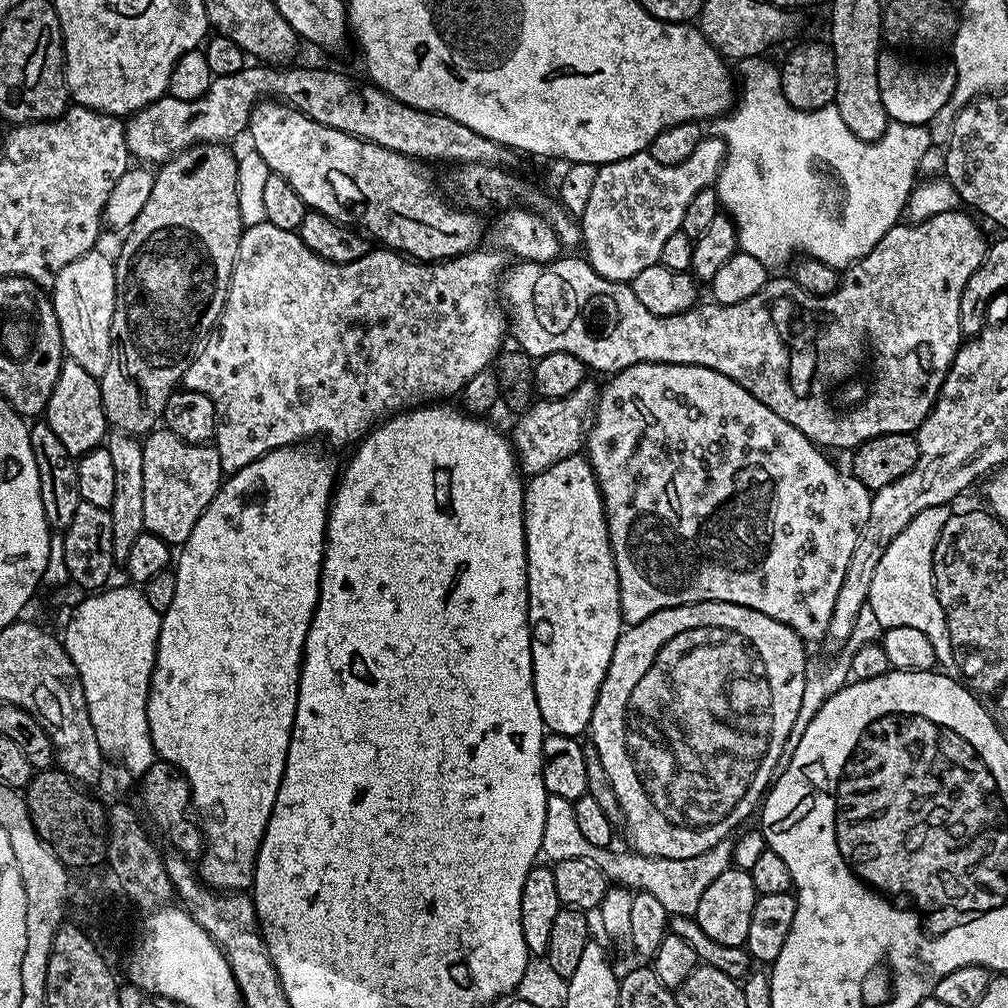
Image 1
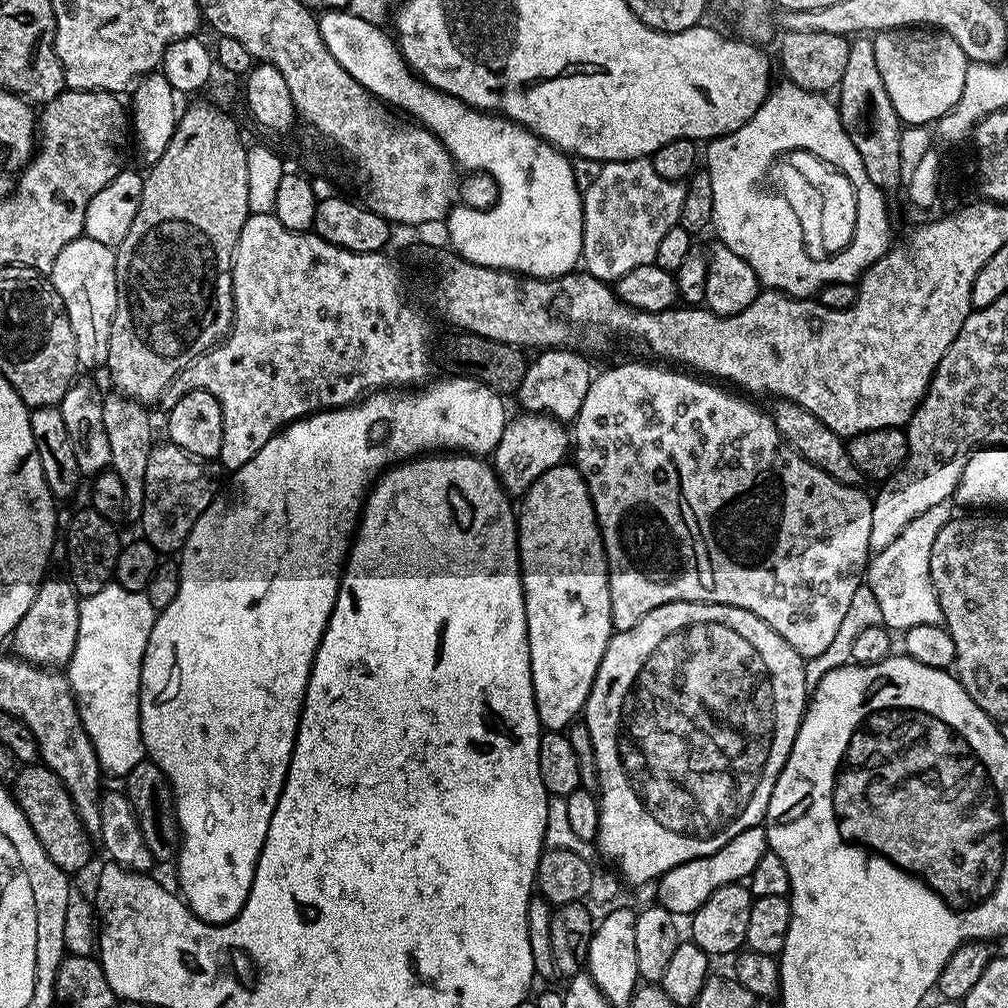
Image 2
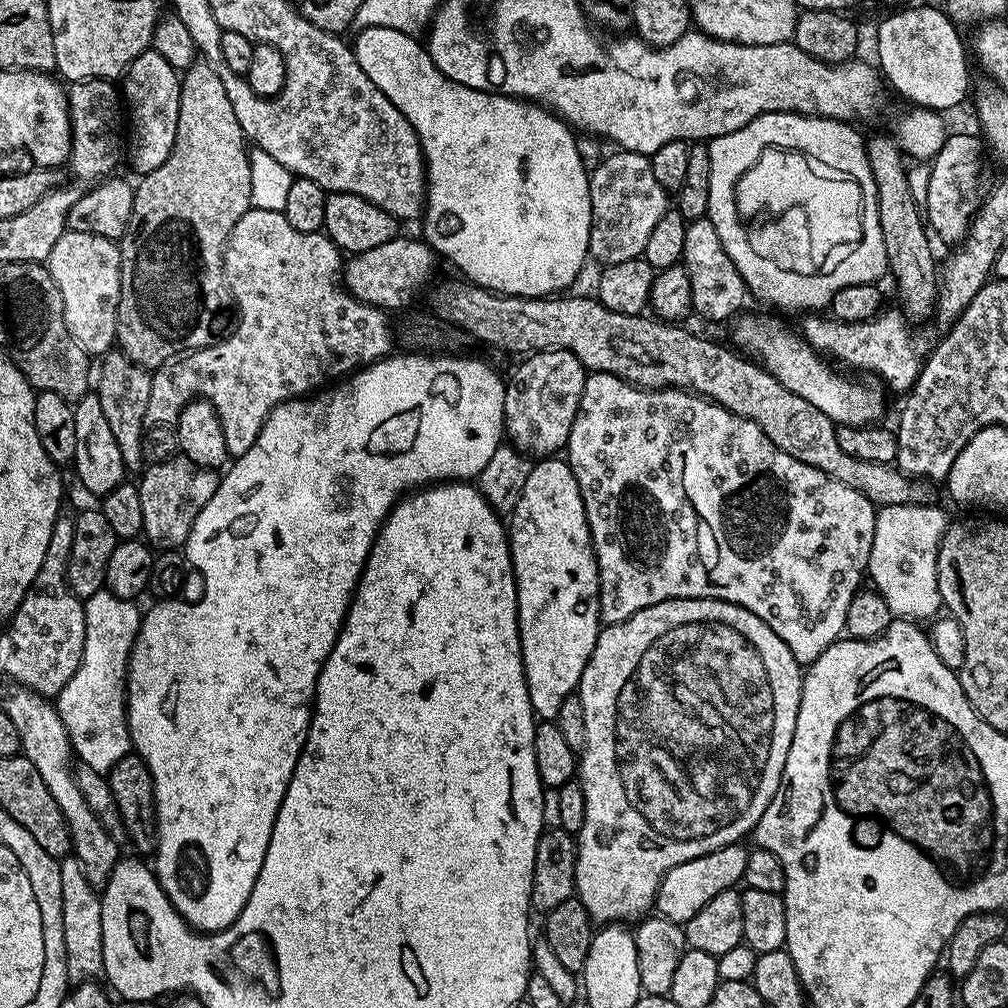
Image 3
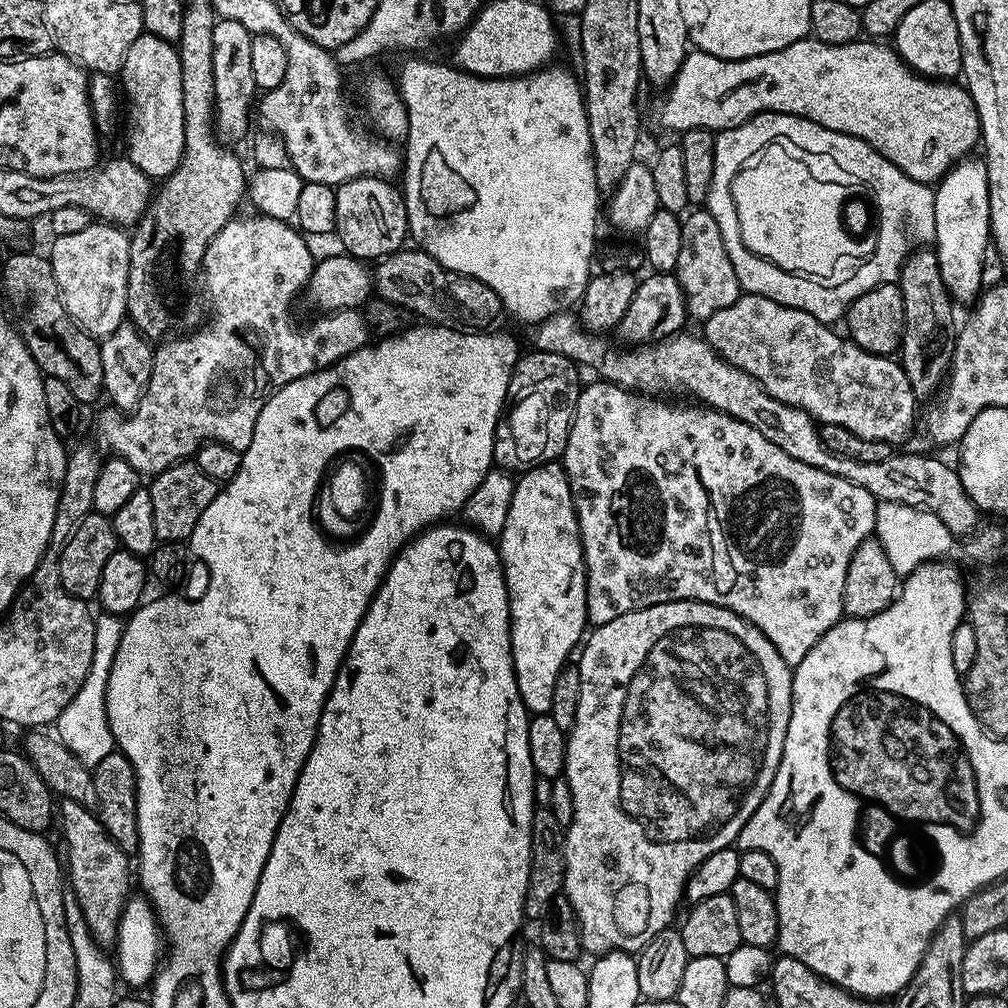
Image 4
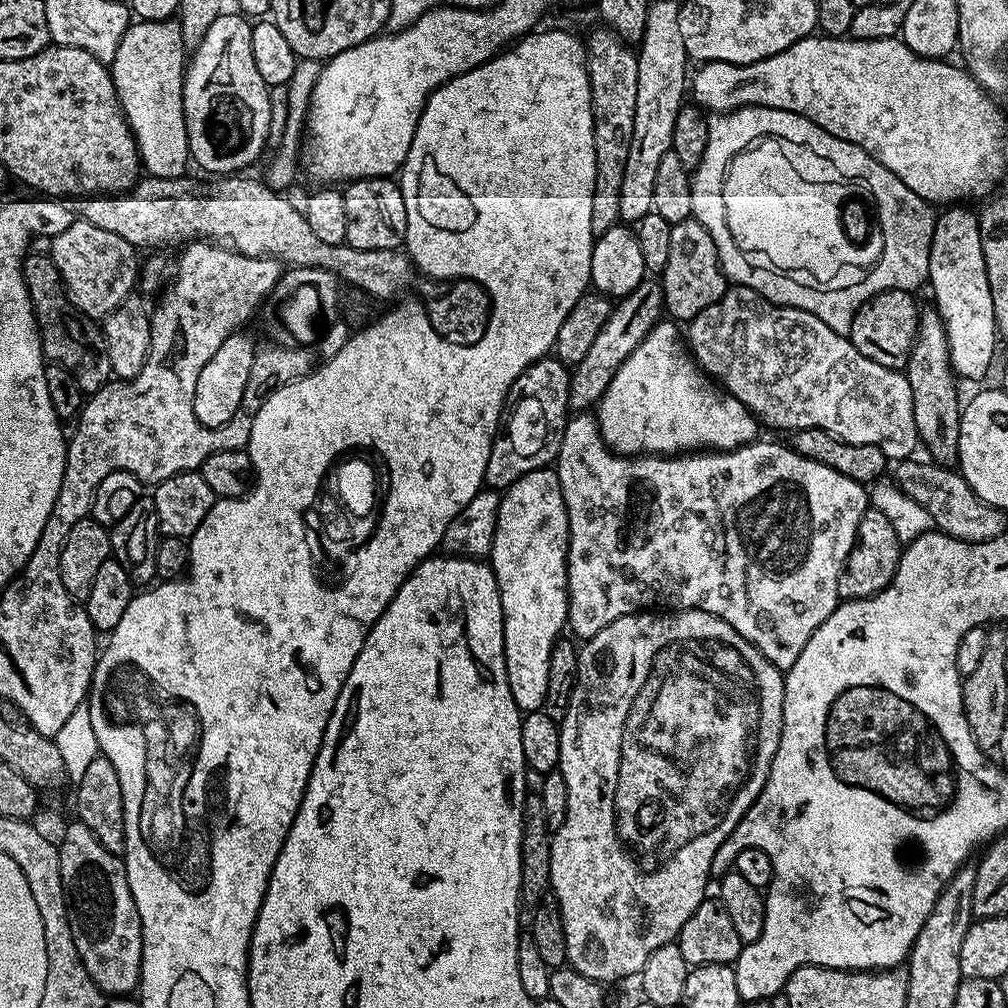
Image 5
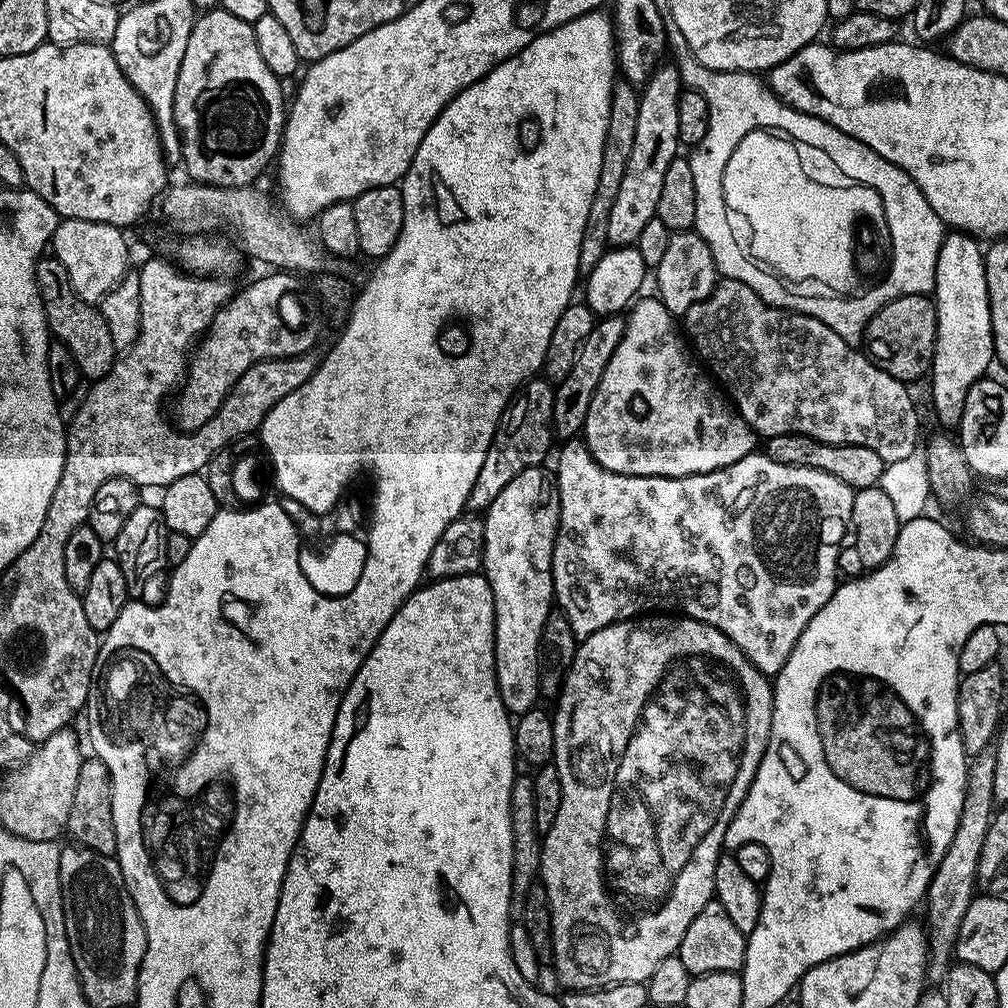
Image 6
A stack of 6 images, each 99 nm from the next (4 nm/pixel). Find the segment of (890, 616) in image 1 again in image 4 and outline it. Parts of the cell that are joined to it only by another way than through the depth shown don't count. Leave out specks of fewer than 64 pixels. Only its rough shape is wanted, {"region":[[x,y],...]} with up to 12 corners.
{"region":[[881,500],[875,539],[903,578],[947,557],[954,537],[934,514]]}

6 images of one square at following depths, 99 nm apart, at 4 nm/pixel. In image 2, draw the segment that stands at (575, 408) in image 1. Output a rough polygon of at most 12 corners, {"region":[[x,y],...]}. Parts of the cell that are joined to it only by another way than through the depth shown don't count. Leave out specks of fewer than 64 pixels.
{"region":[[548,414],[513,415],[490,454],[509,497],[565,463],[570,432]]}

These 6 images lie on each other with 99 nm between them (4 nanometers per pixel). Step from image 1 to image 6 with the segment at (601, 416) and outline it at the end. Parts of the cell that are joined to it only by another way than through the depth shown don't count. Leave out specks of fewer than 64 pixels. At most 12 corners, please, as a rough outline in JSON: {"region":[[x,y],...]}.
{"region":[[763,451],[554,467],[552,591],[775,678],[838,586],[854,489]]}

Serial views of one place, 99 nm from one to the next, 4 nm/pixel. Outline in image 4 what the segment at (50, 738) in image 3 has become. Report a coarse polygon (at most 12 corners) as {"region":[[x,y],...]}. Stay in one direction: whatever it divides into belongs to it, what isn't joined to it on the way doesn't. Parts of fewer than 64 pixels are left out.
{"region":[[58,804],[66,880],[101,946],[115,945],[129,853],[100,817]]}

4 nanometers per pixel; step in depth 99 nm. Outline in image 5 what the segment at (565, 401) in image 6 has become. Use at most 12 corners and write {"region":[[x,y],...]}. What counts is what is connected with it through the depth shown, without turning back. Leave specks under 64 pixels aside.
{"region":[[661,281],[615,301],[571,369],[568,407],[599,405],[618,366],[665,312]]}

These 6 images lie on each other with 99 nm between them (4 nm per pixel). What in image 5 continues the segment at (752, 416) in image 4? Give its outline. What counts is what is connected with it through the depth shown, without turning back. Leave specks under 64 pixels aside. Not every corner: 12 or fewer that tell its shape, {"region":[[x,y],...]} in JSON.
{"region":[[909,458],[894,483],[939,531],[971,544],[1006,531],[955,467]]}

